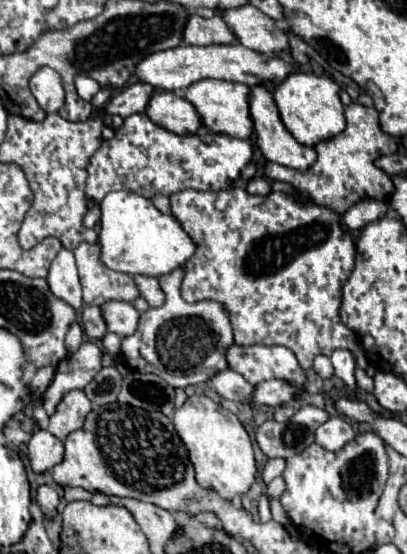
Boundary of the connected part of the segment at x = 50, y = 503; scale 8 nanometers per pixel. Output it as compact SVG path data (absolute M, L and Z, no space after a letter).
M40 486L38 488L38 506L48 518L52 518L56 514L56 506L58 506L56 490L50 486Z

